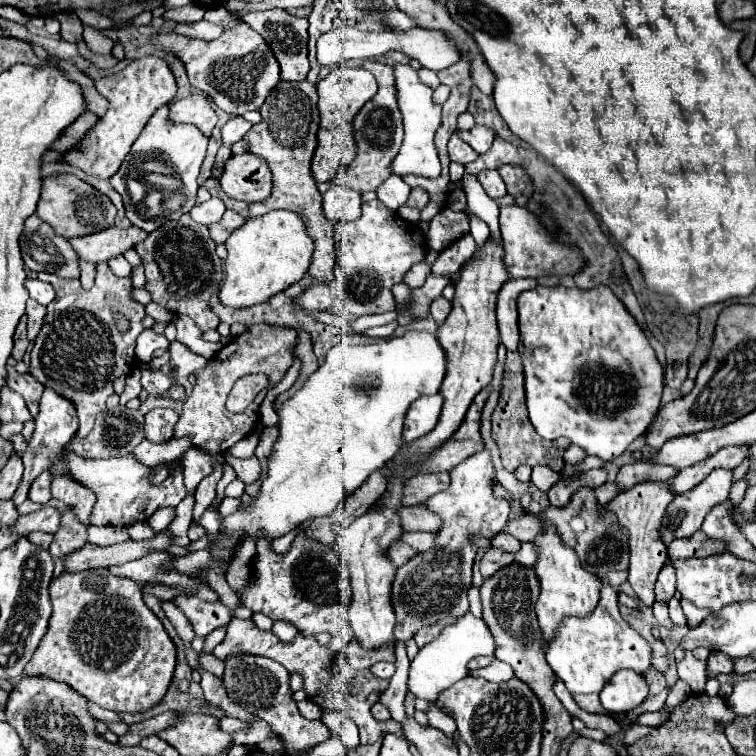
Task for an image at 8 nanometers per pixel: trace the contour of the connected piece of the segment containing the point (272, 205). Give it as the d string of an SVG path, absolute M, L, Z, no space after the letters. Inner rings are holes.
M304 80L296 84L280 82L264 100L262 104L262 122L254 124L244 140L248 142L248 152L254 156L260 156L266 160L270 172L272 172L272 194L268 200L262 202L250 202L248 212L250 216L262 216L268 210L286 208L294 210L304 216L308 224L308 234L314 238L316 248L310 264L310 274L314 278L332 280L334 278L334 224L324 216L322 212L322 194L316 188L316 180L312 176L312 152L318 144L318 128L320 128L320 114L318 114L318 92L316 84ZM270 116L276 116L276 138L270 130Z

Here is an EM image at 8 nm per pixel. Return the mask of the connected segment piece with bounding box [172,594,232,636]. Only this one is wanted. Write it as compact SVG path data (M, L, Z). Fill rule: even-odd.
M180 594L172 602L188 616L190 624L194 626L196 636L208 636L214 628L228 624L232 618L232 612L220 602L210 604L188 594Z

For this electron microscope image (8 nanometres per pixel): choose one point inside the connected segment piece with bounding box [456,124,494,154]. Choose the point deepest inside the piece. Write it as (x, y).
(480, 137)

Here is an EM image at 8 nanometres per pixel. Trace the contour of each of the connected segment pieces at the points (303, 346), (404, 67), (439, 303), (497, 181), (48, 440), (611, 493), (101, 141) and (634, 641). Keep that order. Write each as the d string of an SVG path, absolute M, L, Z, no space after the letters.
M298 327L296 330L298 332L296 354L301 361L302 369L294 386L292 386L288 392L284 392L284 394L280 394L280 396L276 398L276 402L274 402L274 408L276 408L276 410L278 410L286 400L290 400L290 398L304 386L304 382L309 376L319 367L317 358L313 352L313 343L309 333L303 327Z
M394 64L394 76L398 90L398 106L404 118L404 142L392 162L392 174L416 174L424 178L436 178L440 176L440 160L434 146L434 132L440 126L440 106L432 102L432 88L424 86L418 80L416 70L412 70L408 64Z
M438 296L438 298L432 302L432 306L430 306L430 314L432 314L432 318L436 320L436 326L444 324L444 320L448 318L450 308L452 308L452 304L450 304L446 298L442 298L442 296Z
M484 170L478 174L478 180L490 198L500 198L506 194L506 186L504 186L504 180L500 178L498 170Z
M46 388L44 390L42 400L40 400L40 412L34 418L34 422L36 422L36 430L32 434L32 440L30 440L26 452L22 454L22 460L24 460L24 476L20 480L18 490L12 496L12 502L16 506L20 502L28 500L28 490L30 490L30 484L34 482L34 478L40 472L48 472L52 466L56 466L56 460L60 460L62 450L66 448L66 444L72 440L72 436L78 430L78 416L76 416L76 410L74 410L72 402L66 400L66 398L62 398L62 396L58 396L56 392L52 392L52 388Z
M602 484L600 488L594 490L594 494L596 494L596 500L600 504L606 504L606 502L610 502L618 494L618 490L616 490L616 484Z
M144 56L132 60L124 70L98 80L96 90L110 100L110 108L100 118L98 126L94 126L86 134L80 146L76 146L74 152L66 152L64 160L80 166L82 170L94 176L110 178L118 172L124 156L130 152L132 144L136 142L136 136L140 136L142 128L148 124L152 114L176 96L176 78L166 60L158 56Z
M604 584L598 608L588 618L564 620L546 654L546 662L550 664L554 674L560 676L566 688L574 694L600 692L604 684L612 678L612 674L622 668L644 674L650 666L650 658L650 644L622 618L618 610L618 590L610 584Z

